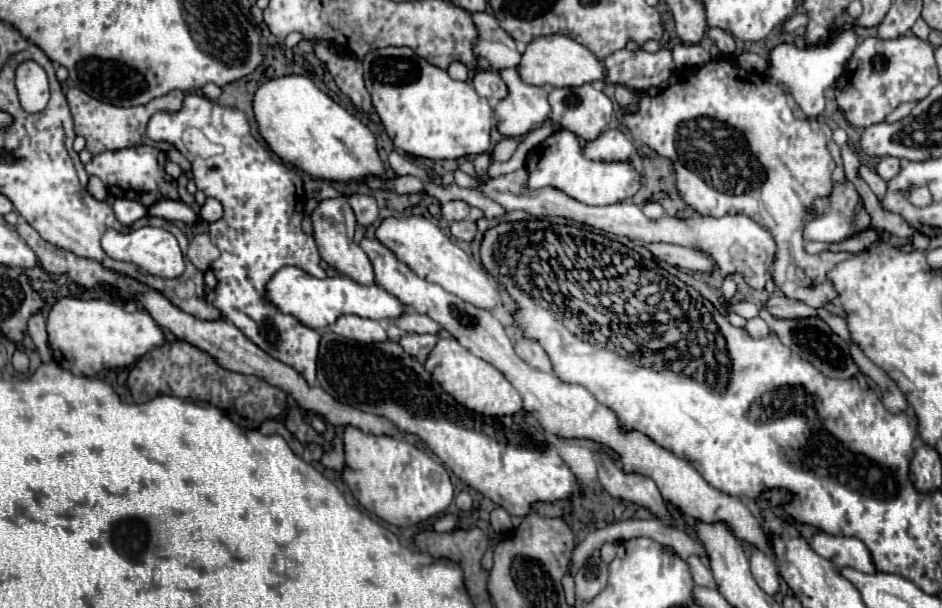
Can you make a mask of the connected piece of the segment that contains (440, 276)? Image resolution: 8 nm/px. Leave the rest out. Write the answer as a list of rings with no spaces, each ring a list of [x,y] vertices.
[[[387,217],[377,227],[375,239],[381,245],[389,247],[395,257],[405,263],[415,275],[441,285],[449,293],[473,303],[475,307],[493,309],[499,303],[499,289],[495,281],[491,281],[481,267],[471,265],[471,257],[463,249],[459,249],[447,235],[443,235],[441,229],[427,217]]]

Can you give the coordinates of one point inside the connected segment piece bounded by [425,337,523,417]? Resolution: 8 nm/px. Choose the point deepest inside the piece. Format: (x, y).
(476, 384)

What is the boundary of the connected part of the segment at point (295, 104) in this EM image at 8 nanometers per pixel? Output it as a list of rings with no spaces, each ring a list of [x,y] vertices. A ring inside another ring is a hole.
[[[285,75],[265,81],[253,97],[253,113],[261,137],[273,153],[311,177],[361,183],[365,175],[385,177],[385,167],[375,149],[373,133],[327,97],[307,75]]]

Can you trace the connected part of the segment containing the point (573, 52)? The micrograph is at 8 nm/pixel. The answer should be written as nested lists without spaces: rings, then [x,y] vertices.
[[[565,35],[537,37],[527,43],[525,53],[519,61],[519,77],[527,85],[551,85],[551,87],[579,87],[583,83],[601,81],[605,75],[601,61],[577,41]]]

